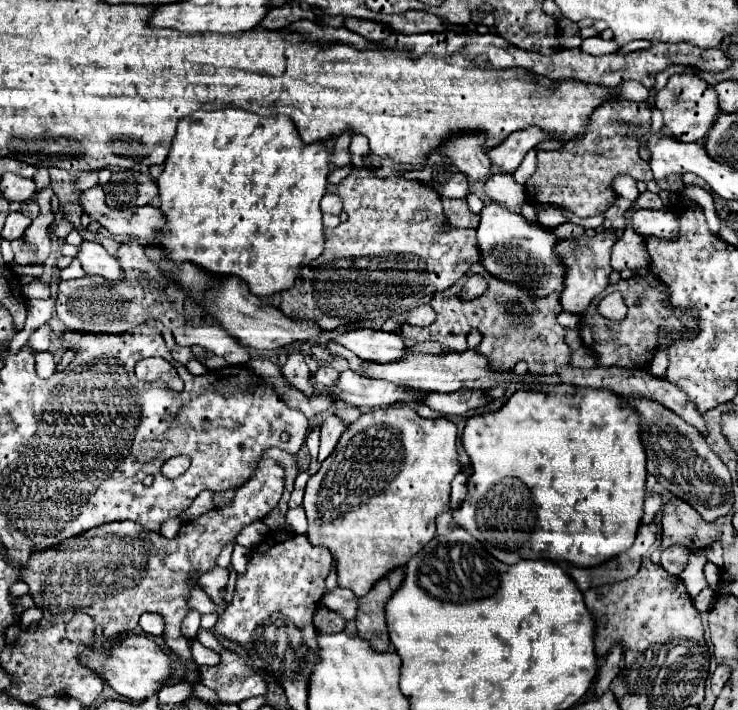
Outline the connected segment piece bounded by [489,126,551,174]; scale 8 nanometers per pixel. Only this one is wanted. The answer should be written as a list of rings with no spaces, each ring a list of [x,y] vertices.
[[[529,126],[525,130],[517,130],[513,134],[509,134],[499,146],[495,146],[489,156],[493,158],[495,166],[501,166],[503,172],[515,172],[517,166],[521,164],[523,156],[535,148],[539,142],[549,140],[551,134],[539,130],[537,126]]]

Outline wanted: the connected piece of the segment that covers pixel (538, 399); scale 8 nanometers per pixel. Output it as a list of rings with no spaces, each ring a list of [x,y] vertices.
[[[573,384],[517,390],[499,410],[469,416],[461,440],[471,460],[471,476],[463,508],[453,510],[453,520],[497,560],[515,564],[523,558],[551,558],[597,566],[633,544],[643,516],[647,454],[641,442],[641,416],[625,396]]]

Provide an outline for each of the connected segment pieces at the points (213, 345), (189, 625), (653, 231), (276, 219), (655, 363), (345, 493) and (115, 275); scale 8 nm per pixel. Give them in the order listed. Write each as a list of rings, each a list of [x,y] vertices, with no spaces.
[[[185,324],[185,326],[177,328],[173,332],[173,336],[177,340],[177,346],[197,344],[197,346],[205,348],[207,352],[223,356],[229,364],[247,364],[249,362],[247,350],[217,324],[199,326],[199,328],[193,328],[193,326]]]
[[[191,610],[191,612],[185,616],[185,620],[183,620],[183,636],[185,636],[187,640],[195,638],[195,634],[197,634],[197,630],[199,630],[199,618],[201,618],[201,614],[199,614],[197,610]]]
[[[663,206],[659,210],[635,210],[629,208],[629,222],[641,236],[659,236],[659,238],[675,238],[677,236],[677,216],[675,210]]]
[[[217,110],[217,112],[193,112],[185,116],[177,126],[177,136],[171,144],[169,156],[165,160],[165,170],[157,178],[159,186],[159,198],[161,198],[161,210],[167,218],[165,224],[165,238],[159,238],[157,244],[165,246],[167,254],[175,258],[175,262],[195,262],[199,268],[207,272],[215,272],[215,276],[235,274],[241,280],[249,284],[249,290],[257,296],[271,296],[275,292],[287,290],[293,286],[299,270],[307,266],[311,260],[315,260],[323,252],[323,222],[321,222],[321,210],[319,202],[327,192],[327,176],[331,172],[331,152],[327,150],[323,140],[305,144],[289,116],[259,116],[245,110]]]
[[[659,348],[659,354],[651,360],[649,372],[657,378],[665,378],[665,370],[667,370],[667,354],[665,354],[663,348]]]
[[[387,406],[387,408],[373,408],[371,412],[363,414],[339,440],[339,444],[335,446],[335,450],[331,452],[331,456],[327,460],[321,462],[321,468],[315,476],[309,478],[307,482],[307,490],[305,490],[305,498],[303,498],[303,508],[309,520],[307,526],[307,538],[311,544],[315,546],[327,546],[327,550],[333,554],[335,558],[335,570],[337,570],[337,583],[339,587],[352,590],[357,596],[365,596],[375,582],[379,582],[381,578],[385,578],[389,572],[393,572],[395,568],[403,568],[417,552],[421,552],[429,540],[435,536],[435,518],[441,512],[449,512],[449,494],[451,494],[451,480],[453,476],[461,470],[458,460],[456,441],[458,436],[457,426],[445,418],[437,418],[437,420],[425,420],[421,418],[415,410],[411,408],[395,408],[395,406]]]
[[[83,242],[77,258],[81,260],[81,266],[87,274],[99,274],[109,282],[123,280],[123,268],[119,266],[119,262],[109,256],[107,250],[97,242]]]

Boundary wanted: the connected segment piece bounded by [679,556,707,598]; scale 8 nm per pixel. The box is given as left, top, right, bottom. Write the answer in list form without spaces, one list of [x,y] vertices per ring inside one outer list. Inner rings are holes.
[[[691,556],[687,568],[679,576],[685,582],[691,598],[695,598],[701,592],[701,584],[705,584],[705,576],[703,576],[705,562],[707,562],[707,558],[703,558],[703,556]]]

